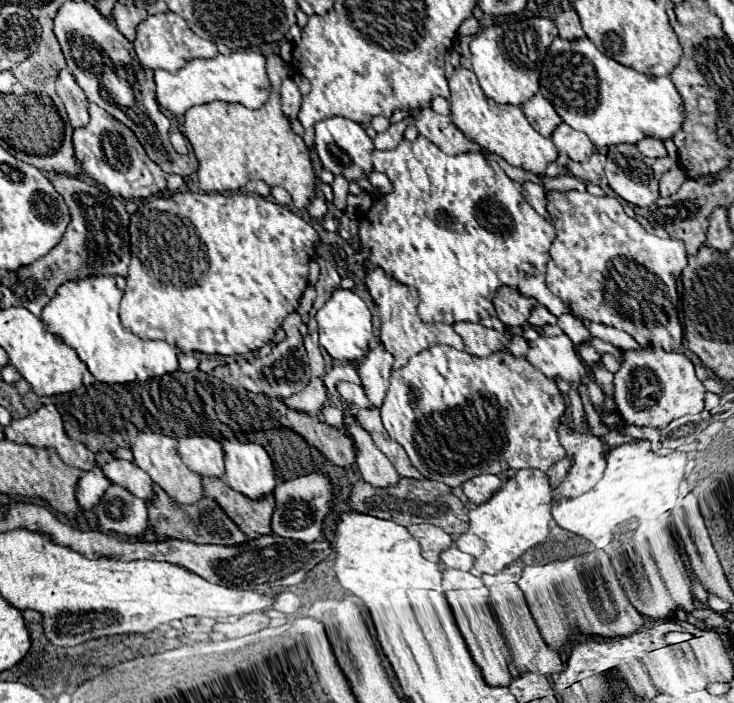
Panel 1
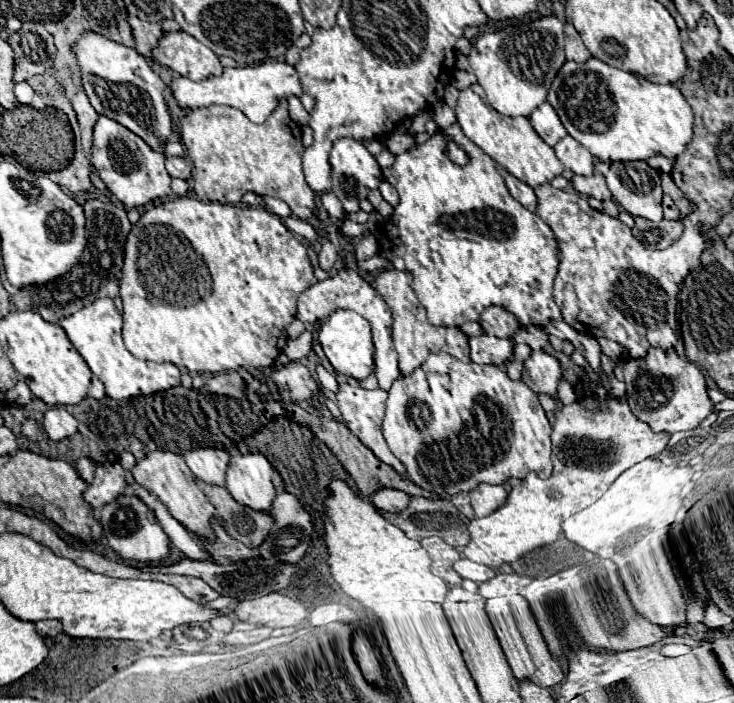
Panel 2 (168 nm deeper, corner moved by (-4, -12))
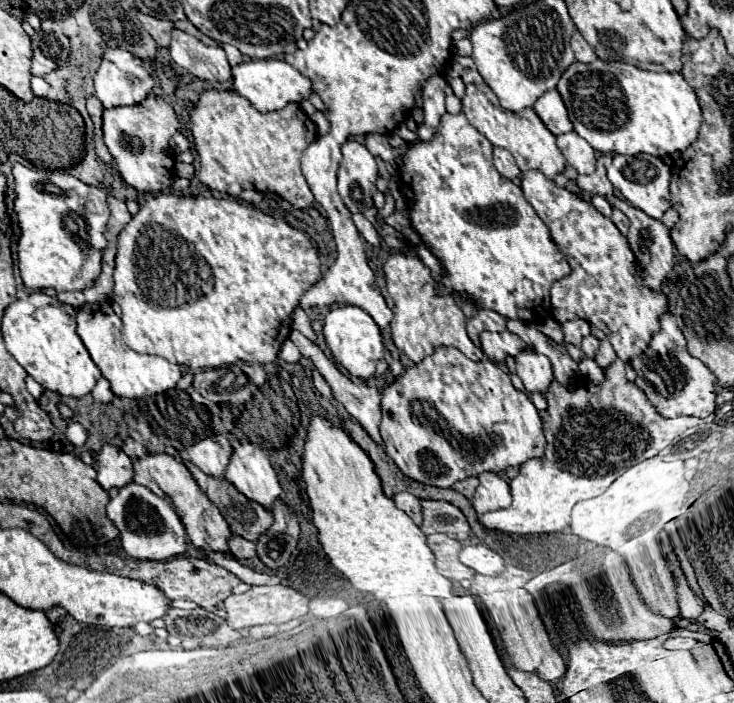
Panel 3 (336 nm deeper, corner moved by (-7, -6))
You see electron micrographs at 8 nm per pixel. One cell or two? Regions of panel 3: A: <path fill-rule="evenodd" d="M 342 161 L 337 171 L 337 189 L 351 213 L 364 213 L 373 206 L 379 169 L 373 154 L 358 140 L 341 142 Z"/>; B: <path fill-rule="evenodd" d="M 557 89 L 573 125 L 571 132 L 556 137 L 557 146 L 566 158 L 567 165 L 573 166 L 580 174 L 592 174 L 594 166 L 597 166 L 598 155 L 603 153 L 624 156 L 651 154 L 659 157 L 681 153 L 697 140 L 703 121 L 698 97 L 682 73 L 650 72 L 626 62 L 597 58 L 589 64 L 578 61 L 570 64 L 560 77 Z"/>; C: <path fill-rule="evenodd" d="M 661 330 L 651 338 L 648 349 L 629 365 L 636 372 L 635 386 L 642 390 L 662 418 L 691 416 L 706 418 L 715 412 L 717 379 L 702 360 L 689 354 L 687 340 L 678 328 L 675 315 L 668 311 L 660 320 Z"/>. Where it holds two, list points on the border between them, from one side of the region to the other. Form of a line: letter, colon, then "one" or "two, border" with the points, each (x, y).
A: one
B: two, border (573, 128), (585, 141), (598, 154)
C: one

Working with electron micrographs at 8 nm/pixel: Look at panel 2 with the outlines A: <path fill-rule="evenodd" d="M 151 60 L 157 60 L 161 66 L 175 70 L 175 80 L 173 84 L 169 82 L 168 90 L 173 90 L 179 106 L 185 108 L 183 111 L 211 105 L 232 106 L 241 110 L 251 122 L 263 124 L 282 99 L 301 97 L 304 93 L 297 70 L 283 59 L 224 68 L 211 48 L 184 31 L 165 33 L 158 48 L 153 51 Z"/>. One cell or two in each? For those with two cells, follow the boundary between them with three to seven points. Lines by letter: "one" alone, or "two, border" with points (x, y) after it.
A: two, border (224, 68), (220, 74), (211, 75), (198, 81), (185, 76), (175, 75)

